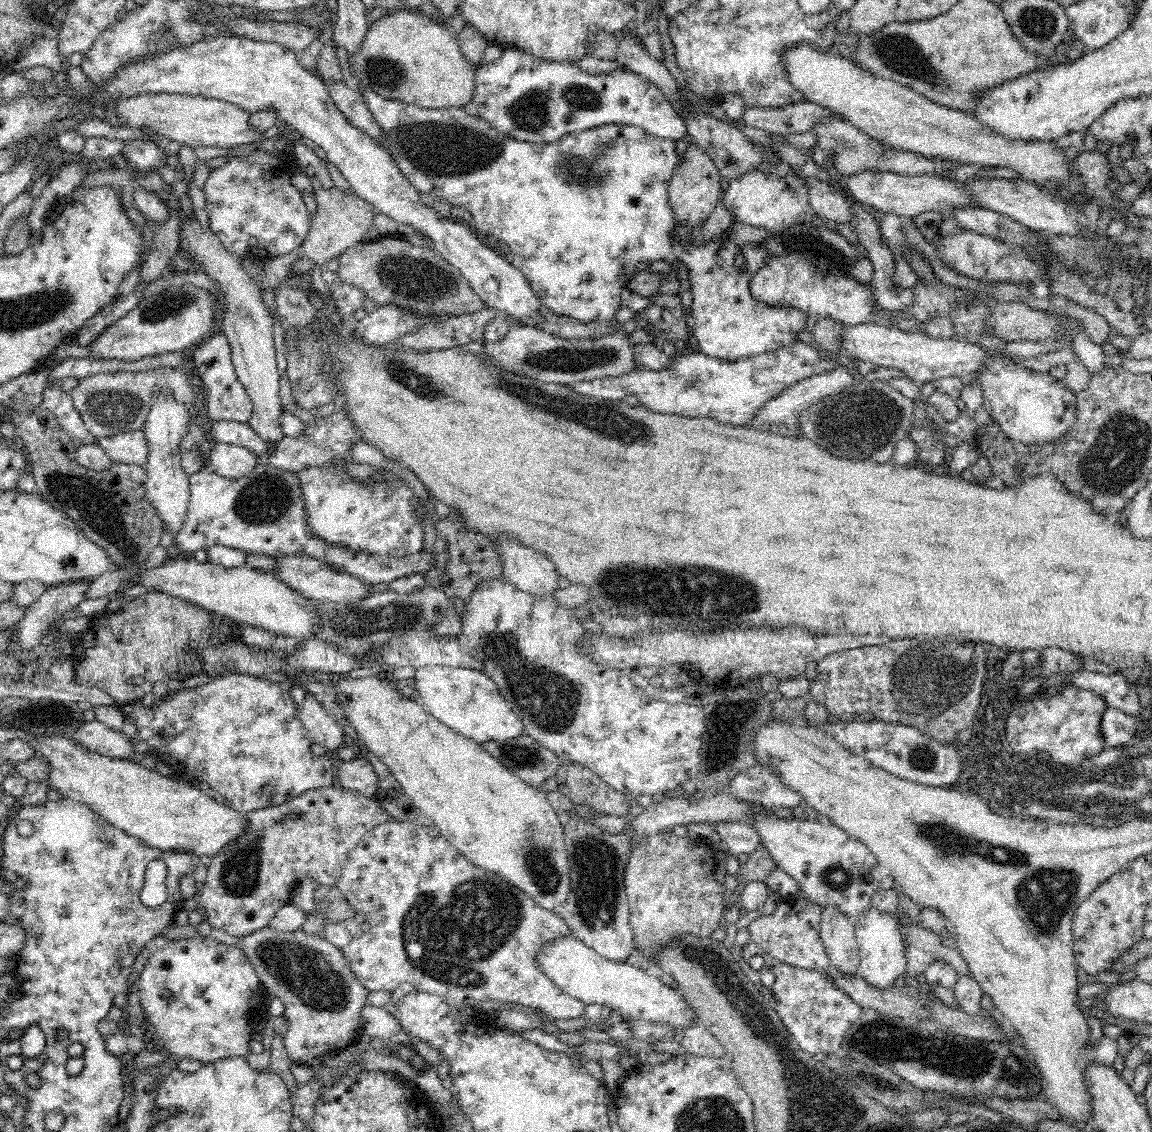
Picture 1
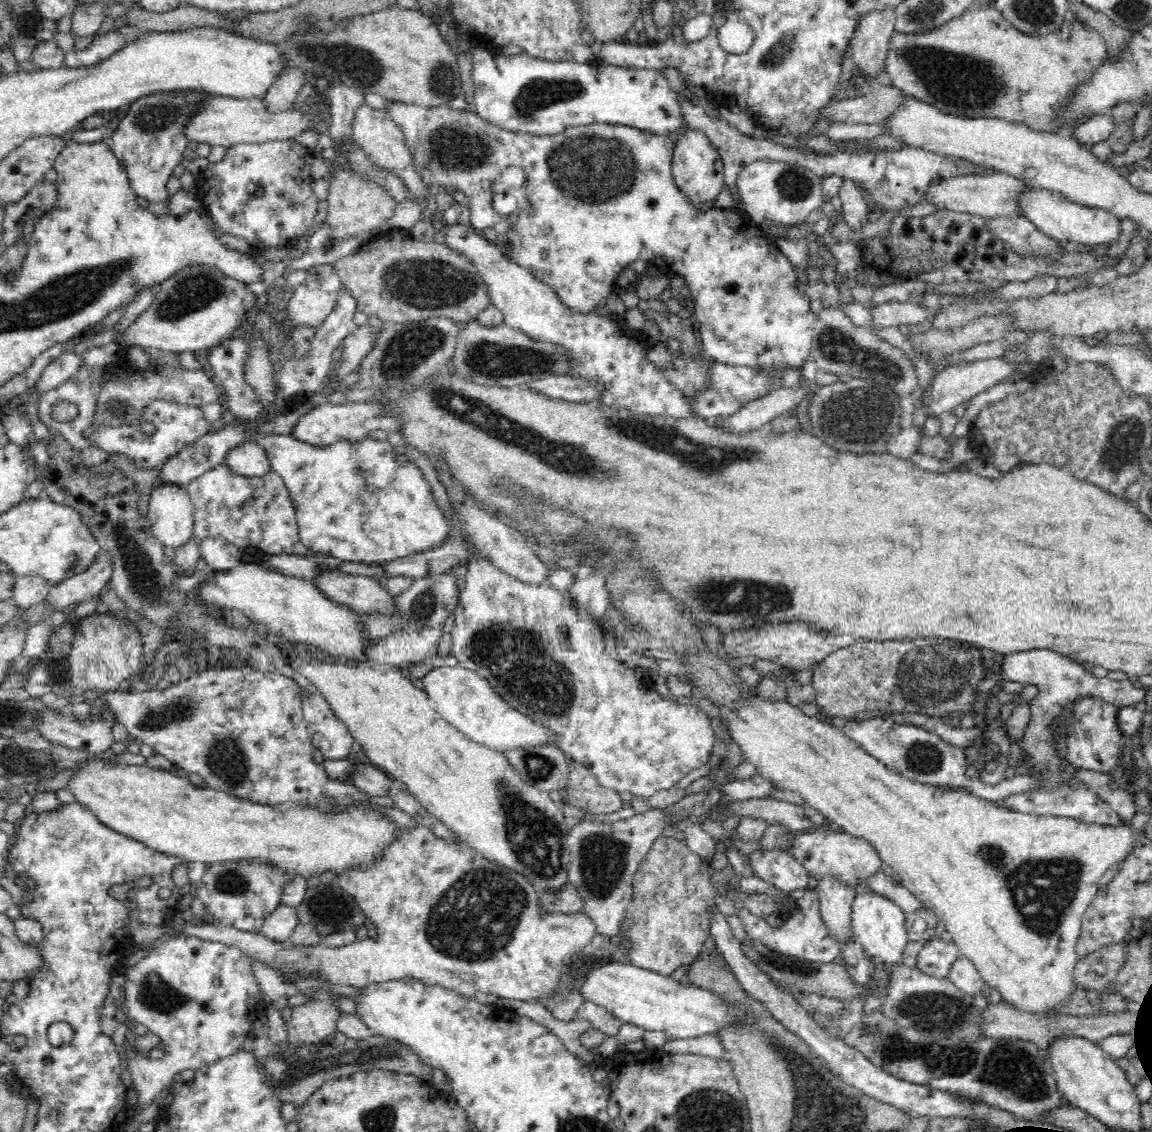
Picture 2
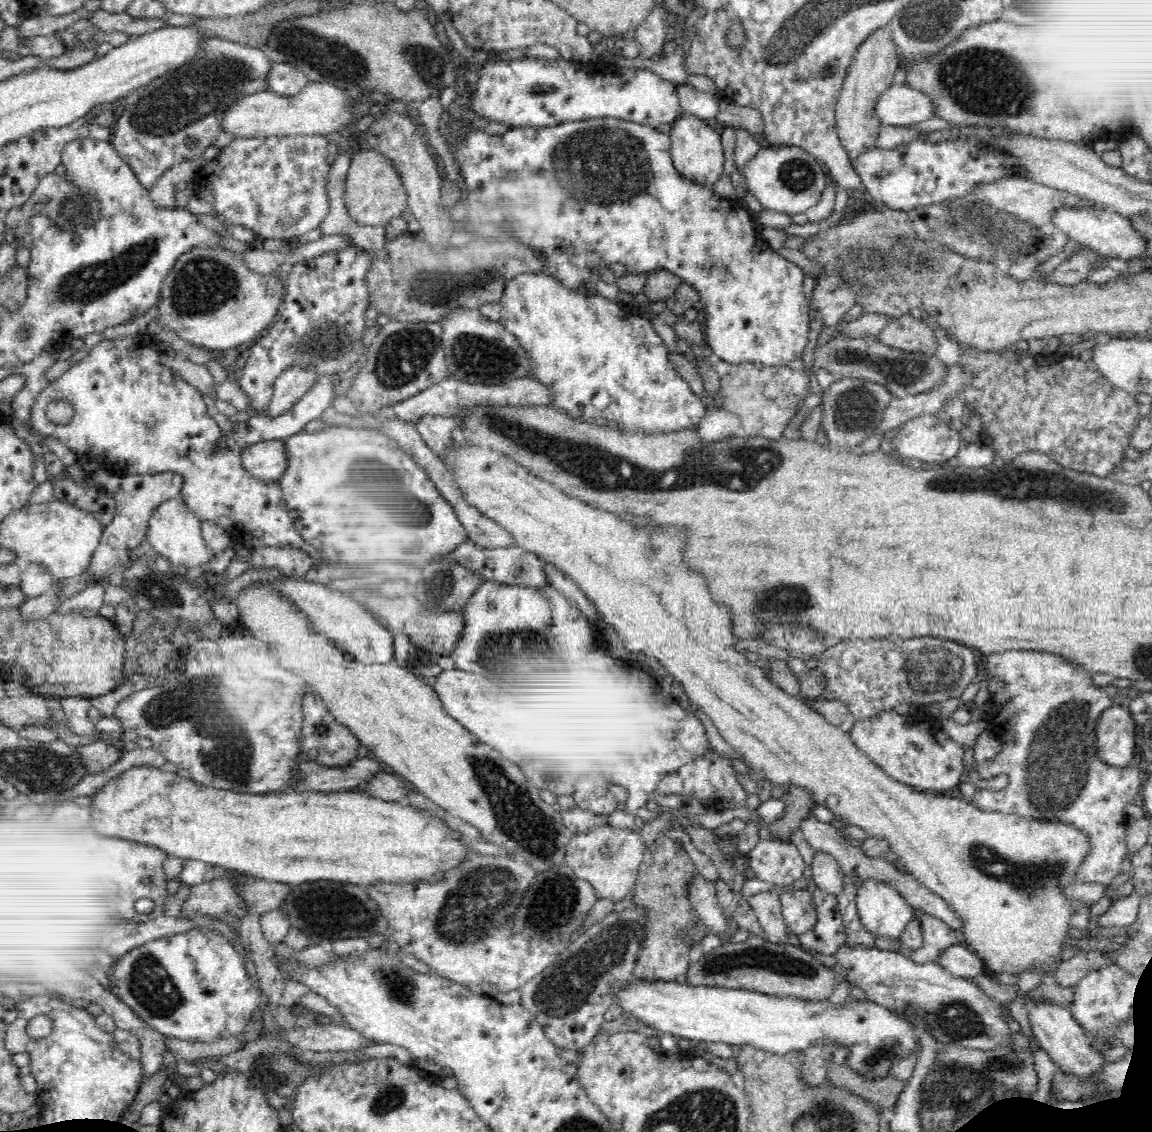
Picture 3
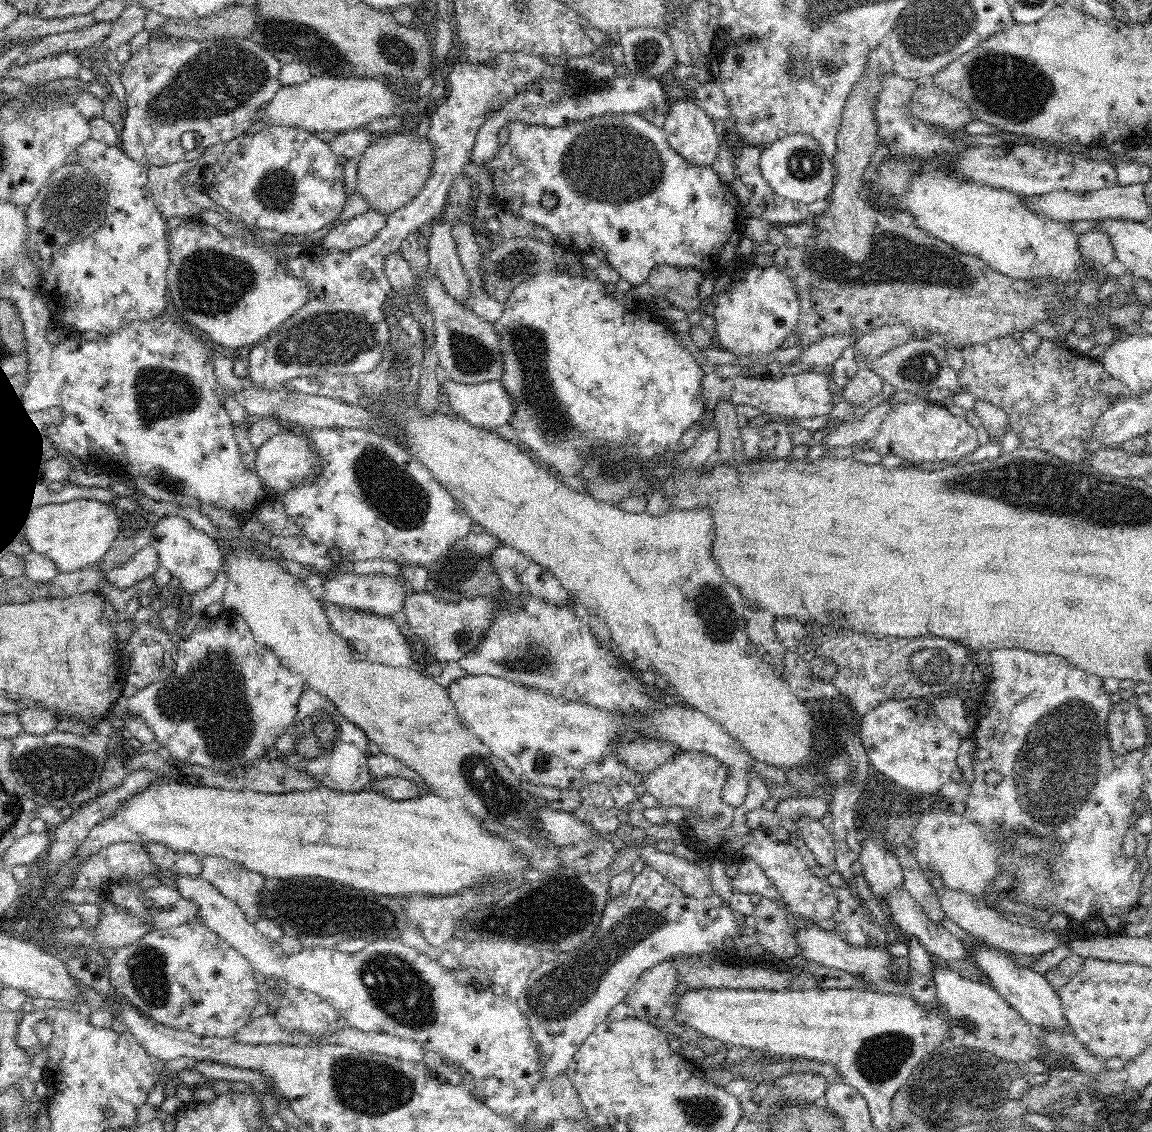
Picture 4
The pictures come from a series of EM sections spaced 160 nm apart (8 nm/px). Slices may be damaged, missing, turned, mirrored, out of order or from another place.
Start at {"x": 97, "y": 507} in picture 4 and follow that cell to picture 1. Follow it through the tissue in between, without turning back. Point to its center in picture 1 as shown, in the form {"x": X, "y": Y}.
{"x": 15, "y": 536}

